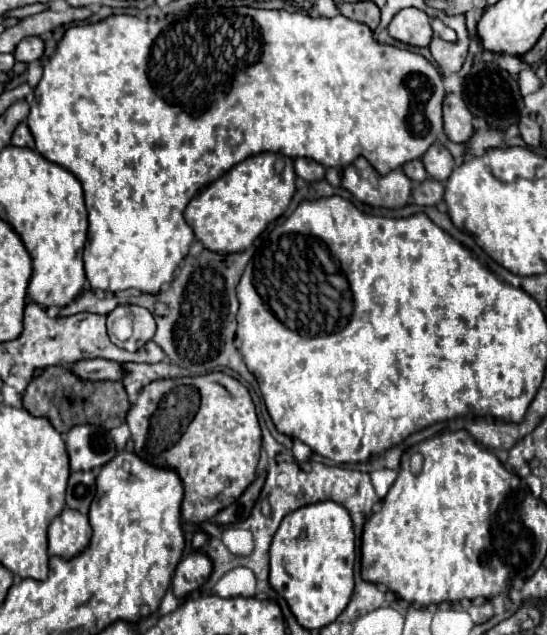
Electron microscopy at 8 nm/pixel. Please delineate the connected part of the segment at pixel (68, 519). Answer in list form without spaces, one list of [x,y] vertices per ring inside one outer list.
[[[66,507],[48,527],[48,553],[70,559],[78,555],[78,551],[86,549],[90,535],[92,527],[88,523],[88,515]]]

